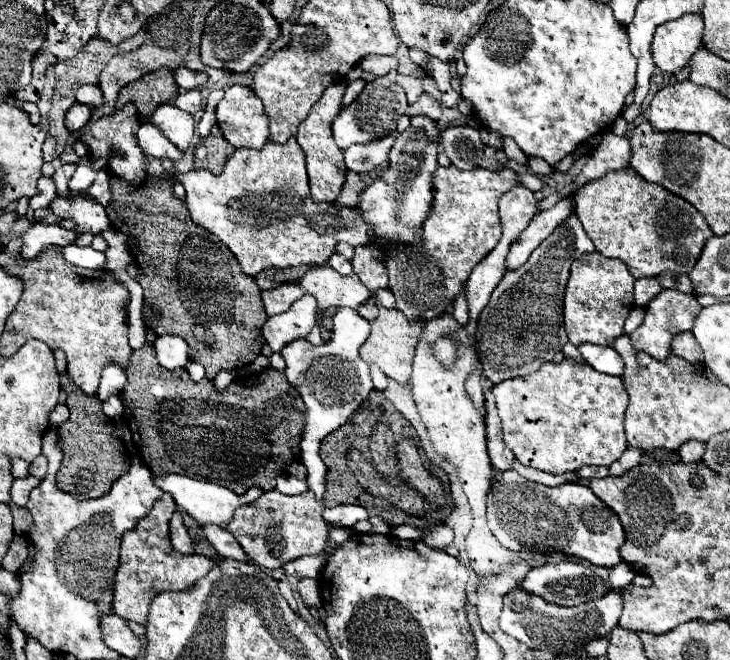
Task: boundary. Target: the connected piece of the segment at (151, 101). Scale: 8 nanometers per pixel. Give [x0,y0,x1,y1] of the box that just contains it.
[115,67,177,117]

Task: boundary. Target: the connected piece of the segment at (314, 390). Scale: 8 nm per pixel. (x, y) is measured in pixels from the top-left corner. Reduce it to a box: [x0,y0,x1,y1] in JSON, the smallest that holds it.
[281,307,373,501]

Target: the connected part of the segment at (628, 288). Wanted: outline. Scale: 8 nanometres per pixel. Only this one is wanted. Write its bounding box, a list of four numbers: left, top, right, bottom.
[565,253,635,345]

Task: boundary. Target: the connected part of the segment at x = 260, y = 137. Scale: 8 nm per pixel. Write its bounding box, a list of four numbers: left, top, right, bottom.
[217,85,269,149]

